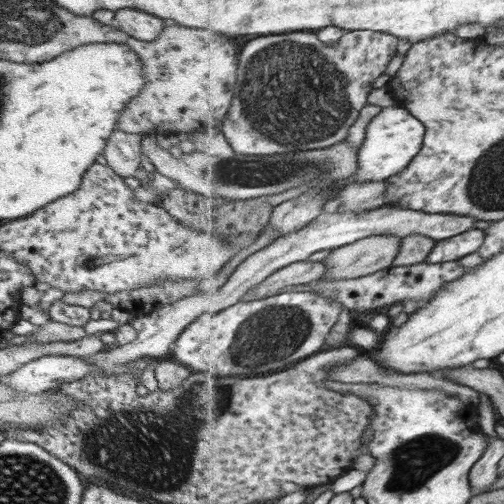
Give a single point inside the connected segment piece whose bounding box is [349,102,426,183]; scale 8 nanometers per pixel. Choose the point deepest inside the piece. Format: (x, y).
(395, 138)

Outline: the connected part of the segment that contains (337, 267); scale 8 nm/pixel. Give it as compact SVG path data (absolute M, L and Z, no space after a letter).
M372 236L330 251L324 259L329 266L326 280L362 278L395 265L402 250L402 237Z

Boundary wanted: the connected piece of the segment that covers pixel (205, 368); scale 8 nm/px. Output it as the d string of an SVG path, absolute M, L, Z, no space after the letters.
M313 291L280 292L262 300L240 301L221 313L201 314L175 340L172 356L193 372L208 372L208 376L214 376L214 372L218 376L268 374L286 366L296 366L327 349L327 338L338 324L344 309L341 302L332 302L328 296L320 296Z

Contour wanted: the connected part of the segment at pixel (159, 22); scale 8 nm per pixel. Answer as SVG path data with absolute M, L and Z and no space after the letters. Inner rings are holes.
M132 8L116 11L115 21L116 27L125 35L146 42L153 41L163 31L167 23L157 16L140 12L140 10L132 10Z

